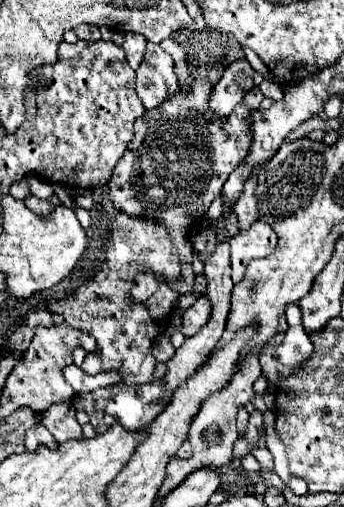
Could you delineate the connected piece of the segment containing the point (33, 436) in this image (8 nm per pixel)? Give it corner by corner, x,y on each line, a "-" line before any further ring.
44,424
32,426
32,430
28,430
28,434
26,434
26,450
36,452
38,446
46,446
52,450
58,446
58,442
52,438
52,434
48,432
48,428

